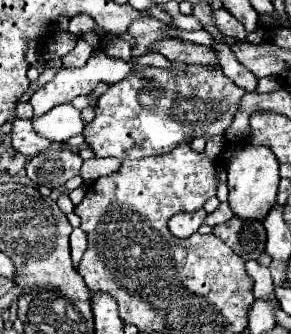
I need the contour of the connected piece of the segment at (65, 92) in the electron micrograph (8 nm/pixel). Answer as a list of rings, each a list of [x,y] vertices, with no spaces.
[[[94,50],[84,68],[72,68],[72,70],[62,68],[62,70],[58,70],[58,74],[54,76],[52,82],[40,86],[40,88],[32,94],[30,104],[32,104],[32,108],[34,108],[34,116],[42,116],[42,114],[46,114],[48,110],[52,110],[54,106],[64,104],[64,102],[70,102],[70,100],[74,100],[74,98],[80,96],[80,94],[90,94],[90,92],[96,88],[98,82],[114,84],[114,82],[122,80],[124,76],[128,76],[128,72],[132,72],[132,68],[130,68],[124,60],[114,58],[114,56],[108,56],[104,50]]]

